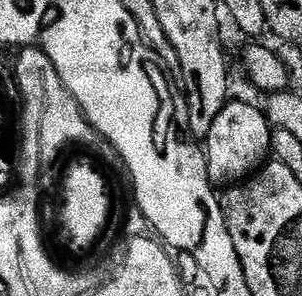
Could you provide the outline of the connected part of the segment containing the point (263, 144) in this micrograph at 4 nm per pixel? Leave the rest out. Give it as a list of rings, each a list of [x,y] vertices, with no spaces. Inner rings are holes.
[[[231,99],[224,110],[220,110],[216,122],[212,122],[212,130],[204,138],[210,183],[215,186],[233,186],[253,176],[271,155],[271,135],[270,121],[266,119],[266,113],[259,105],[257,108],[254,104]]]

